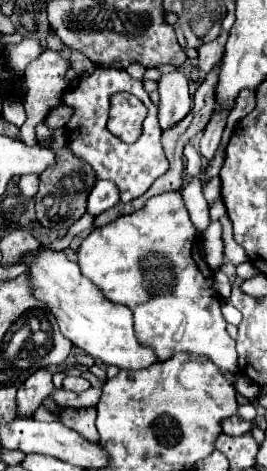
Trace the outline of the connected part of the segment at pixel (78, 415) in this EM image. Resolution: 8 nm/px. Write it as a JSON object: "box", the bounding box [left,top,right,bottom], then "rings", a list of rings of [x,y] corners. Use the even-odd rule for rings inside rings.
{"box":[44,398,98,440],"rings":[[[50,398],[44,400],[44,406],[46,408],[52,408],[60,414],[60,422],[82,432],[86,438],[94,438],[98,440],[98,430],[96,430],[96,424],[92,426],[92,422],[96,420],[96,408],[80,408],[80,410],[72,410],[72,408],[66,408],[66,410],[58,410]],[[86,428],[92,428],[92,430],[86,430]]]}

